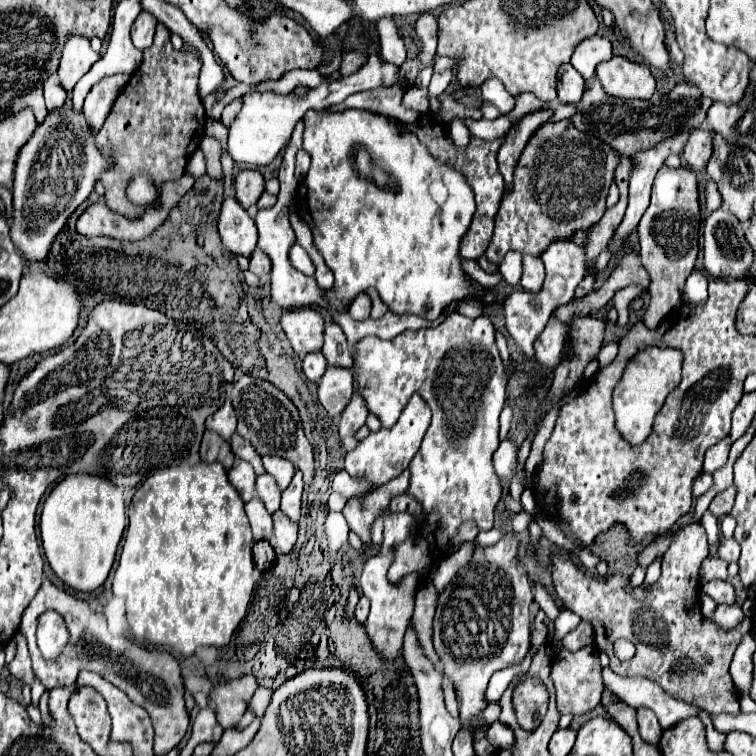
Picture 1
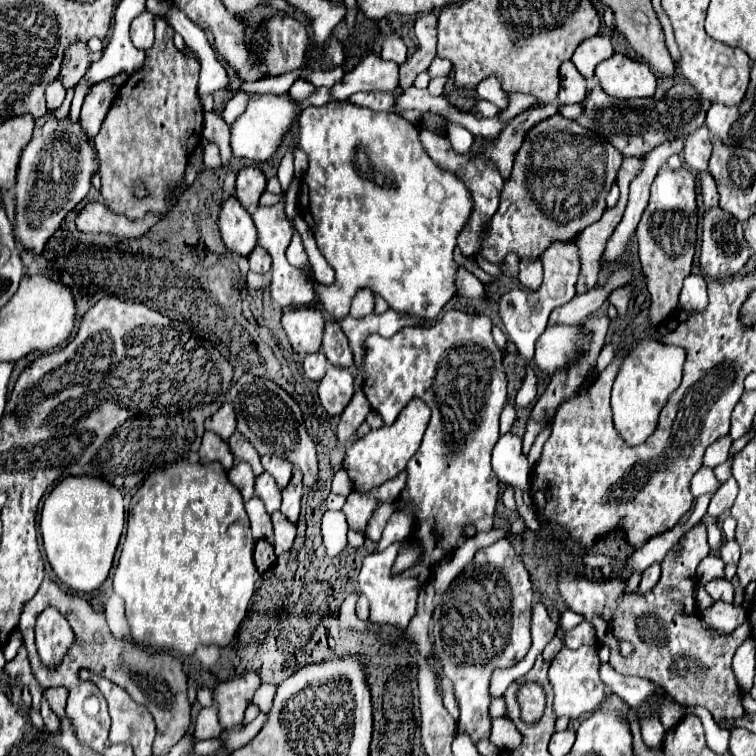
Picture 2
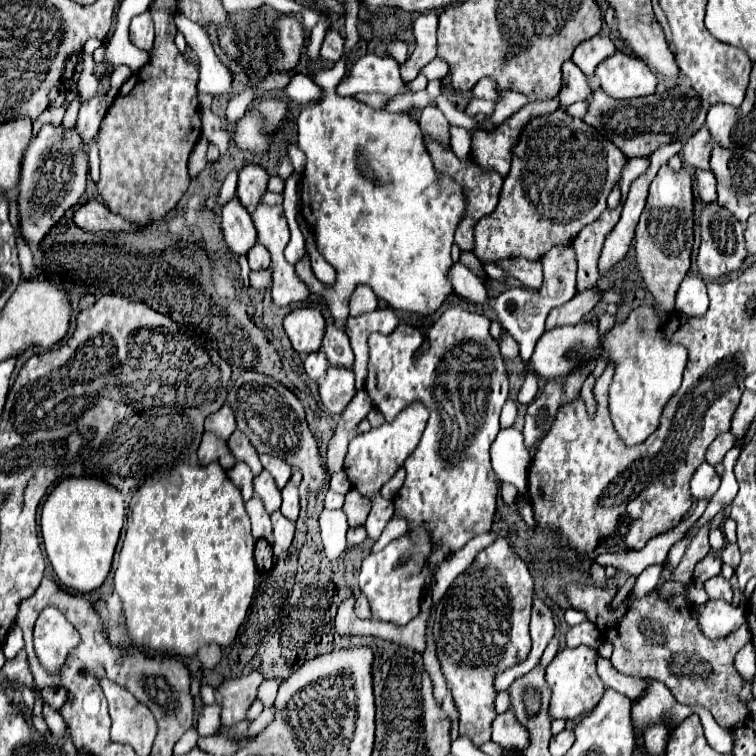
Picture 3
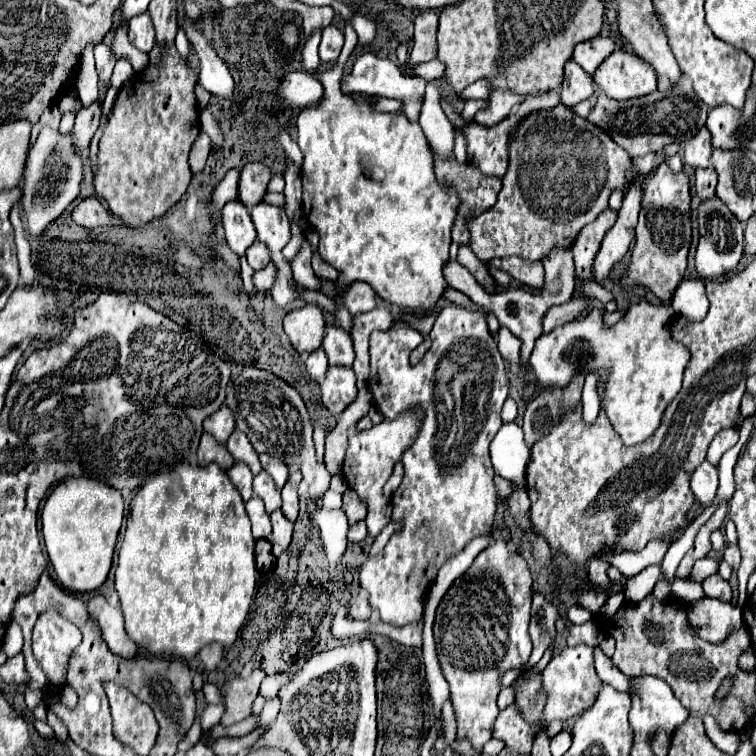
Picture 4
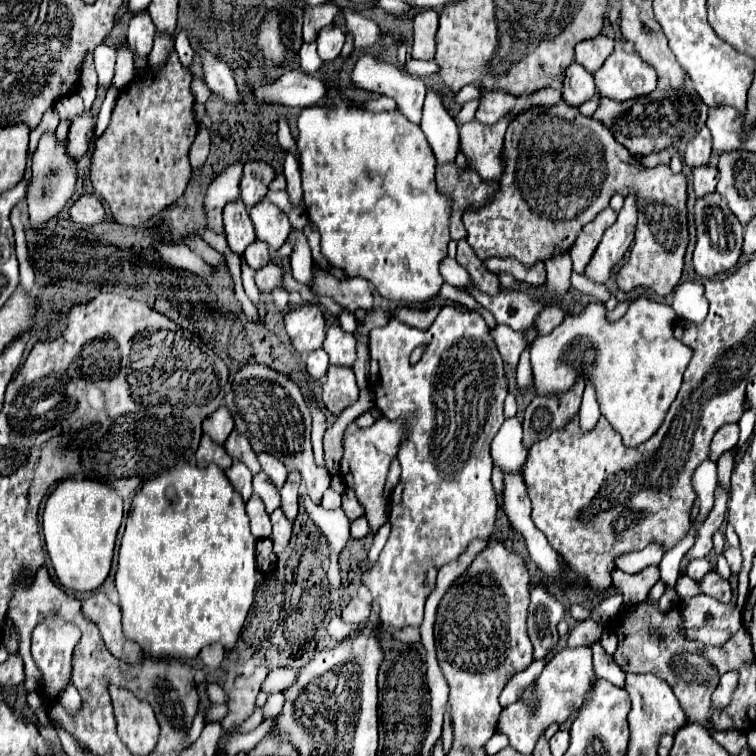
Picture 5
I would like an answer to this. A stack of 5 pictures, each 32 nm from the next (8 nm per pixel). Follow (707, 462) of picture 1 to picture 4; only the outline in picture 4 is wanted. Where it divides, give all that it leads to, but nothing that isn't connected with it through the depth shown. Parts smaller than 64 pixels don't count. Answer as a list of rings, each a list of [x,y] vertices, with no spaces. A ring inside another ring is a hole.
[[[734,426],[724,428],[720,434],[714,436],[714,440],[712,440],[710,448],[708,448],[708,458],[706,458],[706,460],[712,462],[712,464],[718,464],[720,456],[722,456],[726,450],[730,450],[736,442],[738,442],[738,430],[736,430]]]

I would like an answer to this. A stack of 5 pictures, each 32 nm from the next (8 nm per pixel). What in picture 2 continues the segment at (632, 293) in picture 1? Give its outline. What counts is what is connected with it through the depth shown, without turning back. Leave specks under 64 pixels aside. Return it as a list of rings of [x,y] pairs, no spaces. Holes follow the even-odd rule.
[[[618,288],[609,296],[607,302],[617,308],[619,316],[625,318],[629,299],[632,295],[632,288]]]

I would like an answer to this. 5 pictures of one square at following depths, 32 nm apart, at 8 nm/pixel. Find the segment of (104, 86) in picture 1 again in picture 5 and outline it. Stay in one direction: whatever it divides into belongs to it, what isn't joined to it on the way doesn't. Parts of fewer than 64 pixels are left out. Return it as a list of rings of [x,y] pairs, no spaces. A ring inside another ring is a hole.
[[[84,112],[74,120],[66,136],[66,156],[72,156],[72,160],[78,160],[88,152],[88,142],[94,134],[94,124],[96,124],[96,118],[92,112]]]

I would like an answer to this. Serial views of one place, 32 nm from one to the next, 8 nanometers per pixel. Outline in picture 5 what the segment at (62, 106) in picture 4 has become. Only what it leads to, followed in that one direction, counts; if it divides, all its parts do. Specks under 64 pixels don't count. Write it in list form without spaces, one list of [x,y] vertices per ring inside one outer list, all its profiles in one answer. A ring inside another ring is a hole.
[[[78,94],[72,96],[64,96],[56,102],[56,110],[60,114],[60,120],[76,120],[76,116],[80,116],[80,112],[84,112],[84,102]]]

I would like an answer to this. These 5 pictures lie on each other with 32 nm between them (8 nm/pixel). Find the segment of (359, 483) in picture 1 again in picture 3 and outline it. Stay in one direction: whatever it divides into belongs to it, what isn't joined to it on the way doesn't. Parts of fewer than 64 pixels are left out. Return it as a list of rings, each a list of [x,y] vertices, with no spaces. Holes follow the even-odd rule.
[[[338,472],[338,474],[332,476],[332,480],[330,480],[330,490],[338,492],[338,494],[346,494],[348,488],[350,488],[350,484],[348,484],[348,478],[346,478],[344,472]]]

